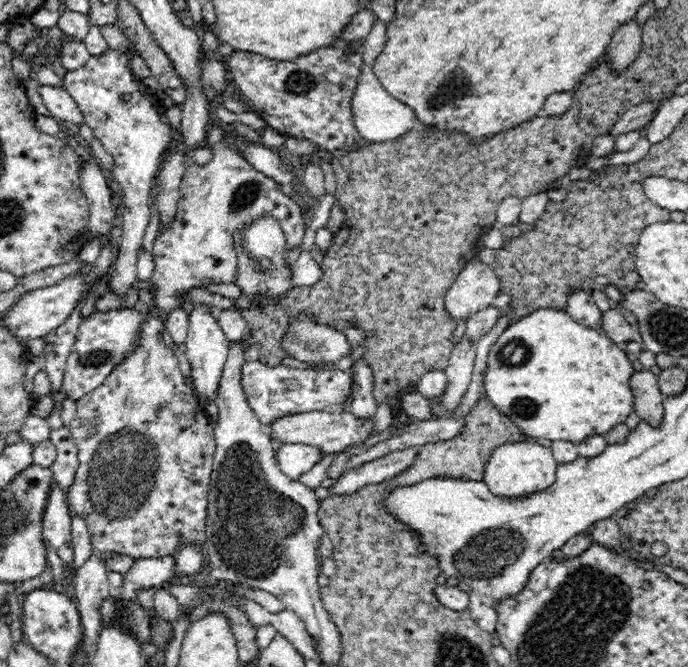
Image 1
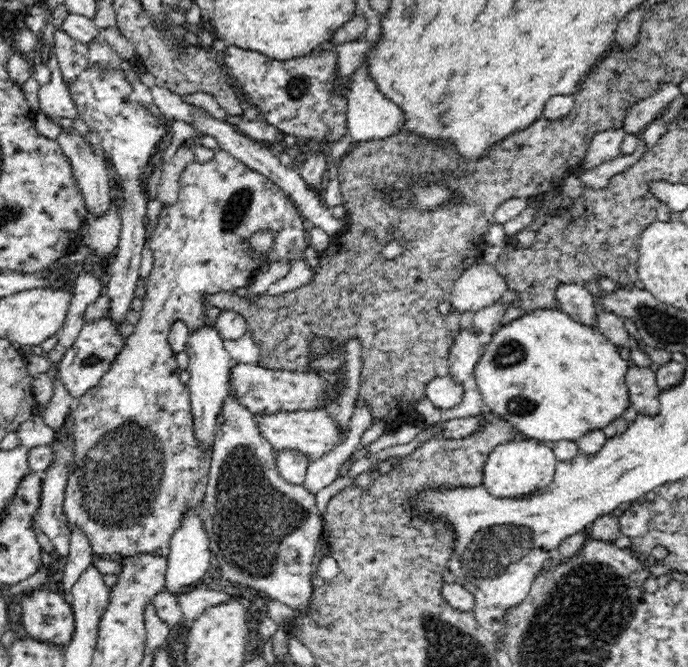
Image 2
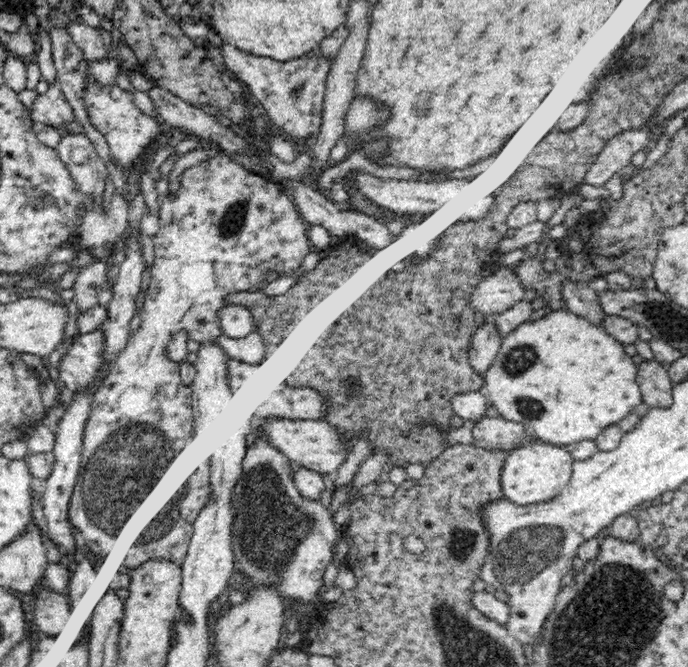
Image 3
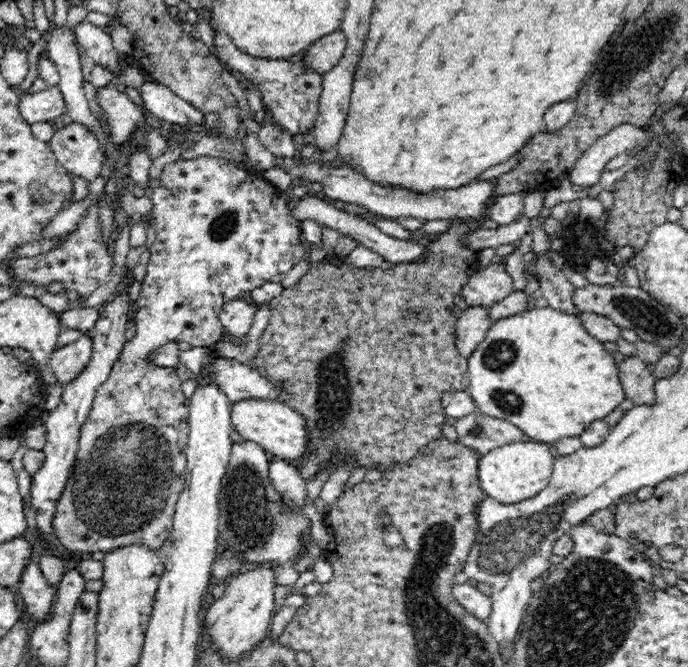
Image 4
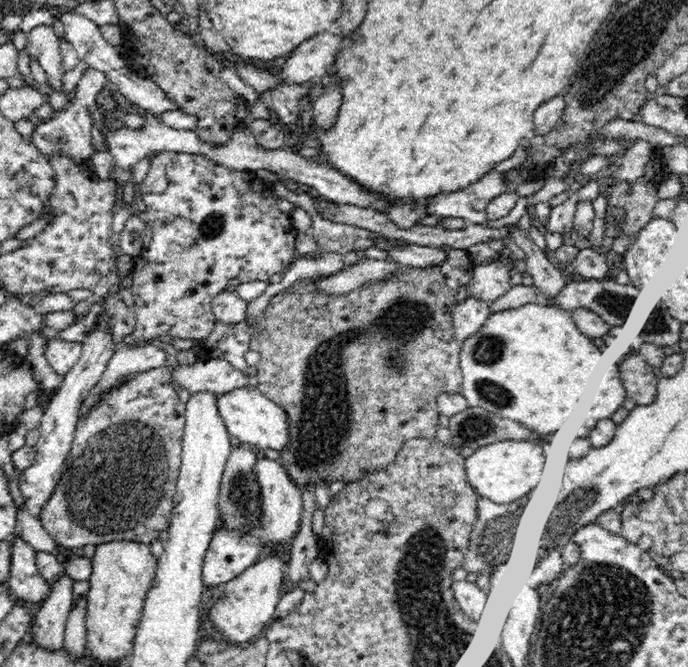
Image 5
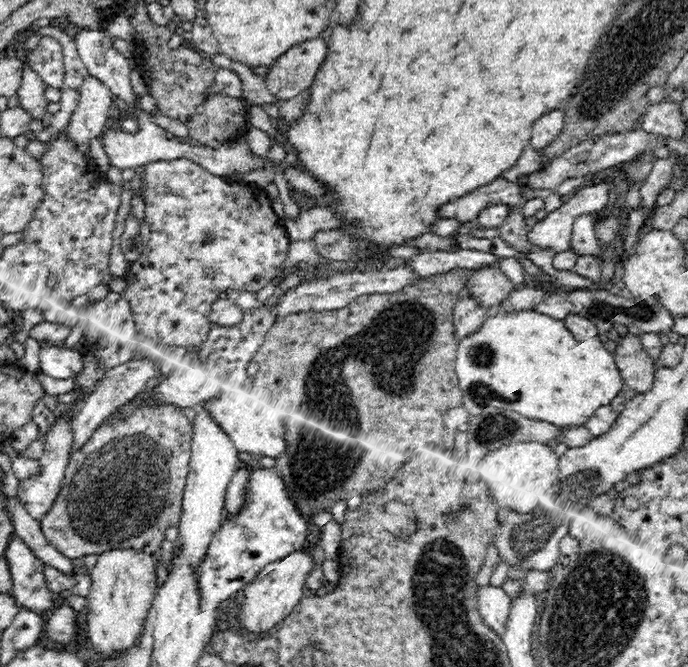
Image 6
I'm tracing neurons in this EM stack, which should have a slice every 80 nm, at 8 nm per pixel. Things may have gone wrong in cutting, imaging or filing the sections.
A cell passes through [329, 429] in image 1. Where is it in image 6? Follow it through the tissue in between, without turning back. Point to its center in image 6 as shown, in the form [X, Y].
[252, 425]

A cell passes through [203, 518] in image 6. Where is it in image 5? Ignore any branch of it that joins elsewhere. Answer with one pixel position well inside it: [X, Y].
[167, 637]

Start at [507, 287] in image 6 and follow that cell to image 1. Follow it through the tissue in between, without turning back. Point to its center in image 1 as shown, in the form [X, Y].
[477, 288]

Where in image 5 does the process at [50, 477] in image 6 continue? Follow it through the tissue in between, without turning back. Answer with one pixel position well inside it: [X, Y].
[58, 425]

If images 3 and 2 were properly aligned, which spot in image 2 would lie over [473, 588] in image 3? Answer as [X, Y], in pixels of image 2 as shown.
[449, 580]

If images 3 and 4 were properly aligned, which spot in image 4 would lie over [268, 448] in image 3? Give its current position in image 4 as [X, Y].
[247, 436]

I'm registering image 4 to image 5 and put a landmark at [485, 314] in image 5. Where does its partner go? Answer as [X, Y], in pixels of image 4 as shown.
[490, 317]

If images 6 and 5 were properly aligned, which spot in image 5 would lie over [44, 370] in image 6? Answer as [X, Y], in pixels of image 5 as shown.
[43, 361]

